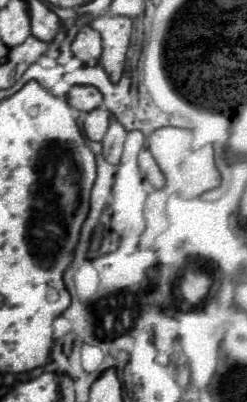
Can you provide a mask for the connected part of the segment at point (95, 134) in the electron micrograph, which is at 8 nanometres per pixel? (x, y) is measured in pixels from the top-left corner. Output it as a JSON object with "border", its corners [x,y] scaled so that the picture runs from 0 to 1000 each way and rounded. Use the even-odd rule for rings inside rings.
{"border":[[[401,264],[393,274],[377,274],[377,279],[360,279],[352,284],[352,294],[344,294],[344,308],[336,308],[336,318],[344,318],[344,338],[360,343],[360,348],[417,348],[417,338],[425,338],[425,328],[433,328],[433,318],[441,318],[441,303],[449,303],[449,279],[425,269],[425,264]]]}

